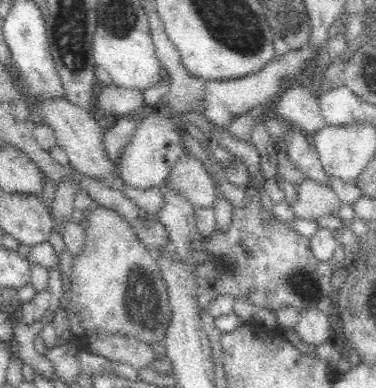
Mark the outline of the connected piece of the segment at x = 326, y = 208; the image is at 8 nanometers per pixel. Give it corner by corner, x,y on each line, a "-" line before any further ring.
326,187
326,191
298,191
297,200
290,205
296,219
317,220
318,217
336,213
343,201
334,190

